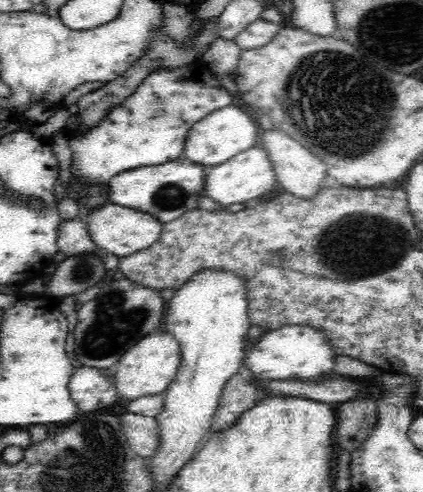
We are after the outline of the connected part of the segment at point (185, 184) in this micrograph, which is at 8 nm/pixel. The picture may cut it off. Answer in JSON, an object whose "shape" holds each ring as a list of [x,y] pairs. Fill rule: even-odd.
{"shape":[[[186,157],[157,166],[142,166],[128,170],[109,180],[106,185],[109,188],[108,200],[126,208],[148,213],[156,217],[160,224],[166,225],[186,214],[186,211],[197,208],[199,195],[204,194],[208,170],[209,168]]]}

